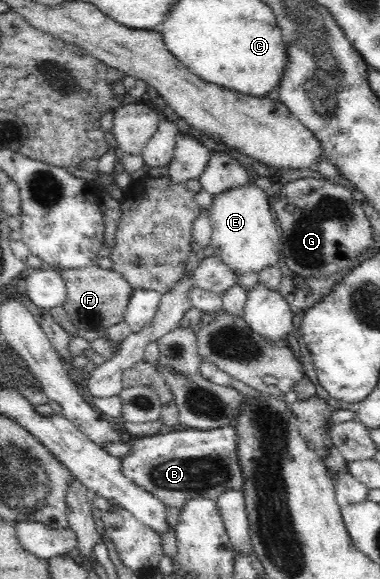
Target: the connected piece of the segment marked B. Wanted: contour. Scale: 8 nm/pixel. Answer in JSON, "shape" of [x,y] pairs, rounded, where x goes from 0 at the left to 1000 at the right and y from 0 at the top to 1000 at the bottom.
{"shape":[[[597,736],[582,741],[563,743],[516,743],[516,741],[484,741],[474,739],[463,744],[445,744],[439,748],[413,748],[411,751],[382,751],[379,755],[350,755],[345,763],[334,763],[334,769],[345,769],[345,781],[334,788],[318,788],[318,817],[329,824],[339,826],[339,831],[350,831],[350,836],[376,841],[387,850],[411,857],[437,876],[458,874],[476,883],[476,877],[487,874],[487,867],[497,860],[558,860],[568,864],[574,857],[582,857],[587,850],[597,846],[634,846],[639,848],[639,820],[634,819],[634,803],[629,803],[629,786],[624,786],[624,760],[629,760],[629,748],[616,736]]]}

